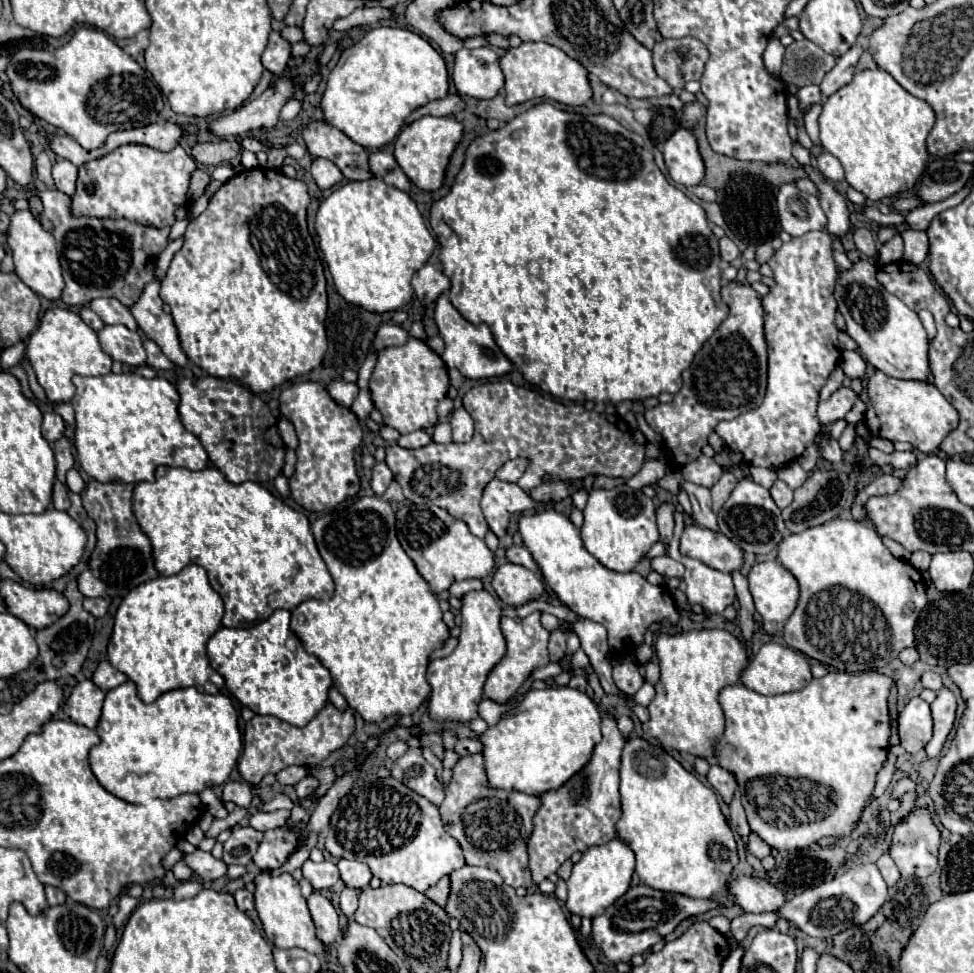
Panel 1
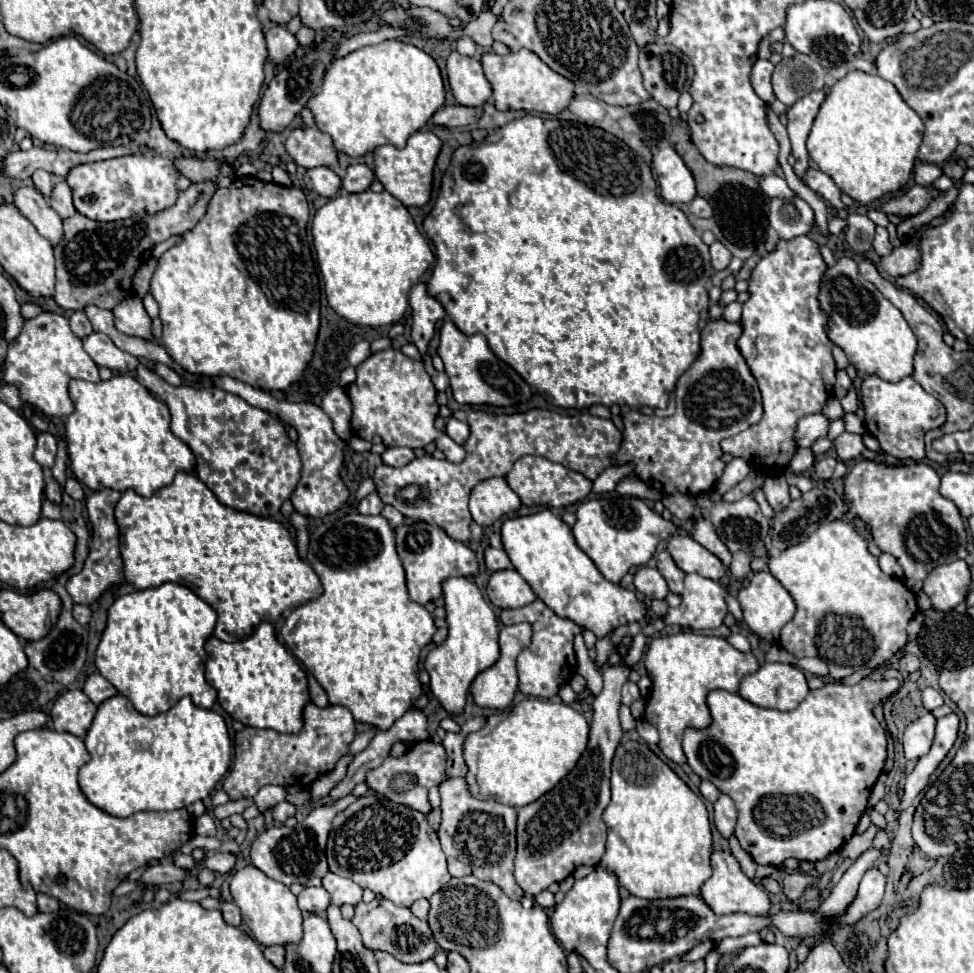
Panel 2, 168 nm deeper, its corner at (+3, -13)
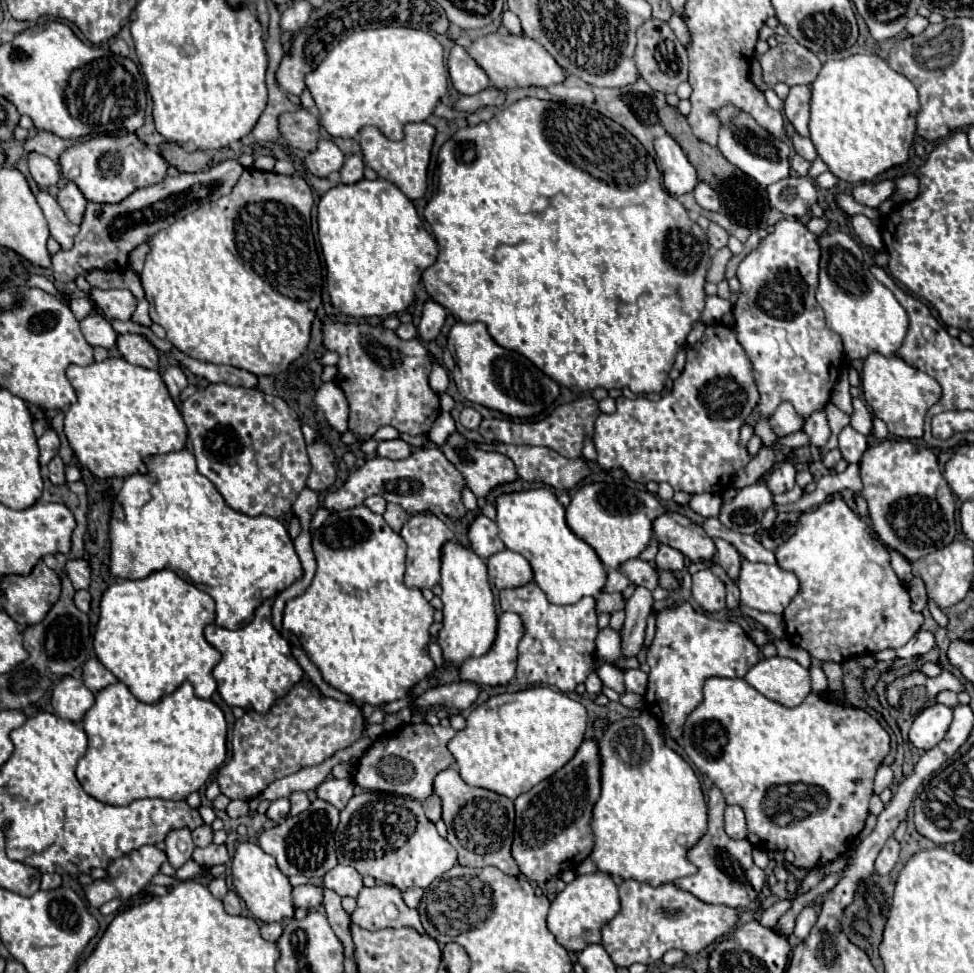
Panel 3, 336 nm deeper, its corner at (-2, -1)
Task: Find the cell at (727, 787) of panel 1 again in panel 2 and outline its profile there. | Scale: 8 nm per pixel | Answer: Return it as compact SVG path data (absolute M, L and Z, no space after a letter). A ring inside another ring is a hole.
M721 794L719 800L715 802L713 822L715 822L715 828L719 830L719 834L723 838L733 836L735 824L737 824L737 808L735 808L735 804L733 804L733 800L729 796Z

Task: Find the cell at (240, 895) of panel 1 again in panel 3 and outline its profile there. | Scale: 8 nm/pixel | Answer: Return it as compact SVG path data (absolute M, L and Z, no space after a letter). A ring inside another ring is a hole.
M228 892L222 902L224 902L224 908L226 908L228 914L240 914L242 906L240 906L240 898L238 898L236 892Z

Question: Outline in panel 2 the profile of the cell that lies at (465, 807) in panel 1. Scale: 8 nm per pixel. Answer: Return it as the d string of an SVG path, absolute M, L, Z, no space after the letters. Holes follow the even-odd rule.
M447 778L439 784L441 796L441 828L439 840L447 856L451 876L469 876L473 874L479 880L497 884L509 898L521 900L523 890L515 884L513 878L513 860L515 860L515 820L517 810L509 808L495 800L477 800L469 794L463 778Z

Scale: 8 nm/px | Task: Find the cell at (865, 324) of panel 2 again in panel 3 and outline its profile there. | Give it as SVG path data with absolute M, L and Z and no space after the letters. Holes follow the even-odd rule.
M830 232L828 236L820 236L820 248L820 286L816 300L826 314L828 328L840 334L846 358L866 358L872 352L888 358L896 356L908 332L908 314L902 304L870 274L862 258L862 248L854 238L844 232Z

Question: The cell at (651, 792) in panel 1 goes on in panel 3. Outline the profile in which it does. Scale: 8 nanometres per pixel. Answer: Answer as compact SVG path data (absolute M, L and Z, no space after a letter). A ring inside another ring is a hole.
M642 712L638 718L614 722L600 738L602 794L594 806L592 832L596 846L590 854L600 872L624 880L632 878L648 886L660 886L696 874L698 868L688 860L688 852L698 844L708 828L708 806L700 782L690 764L664 744L656 732L656 724L658 722L650 712Z

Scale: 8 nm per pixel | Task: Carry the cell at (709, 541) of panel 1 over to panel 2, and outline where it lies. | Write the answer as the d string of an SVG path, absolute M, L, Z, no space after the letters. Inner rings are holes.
M673 536L667 542L667 552L673 556L675 564L683 572L695 572L711 580L721 580L725 576L725 566L717 556L713 556L707 548L697 544L691 536Z

